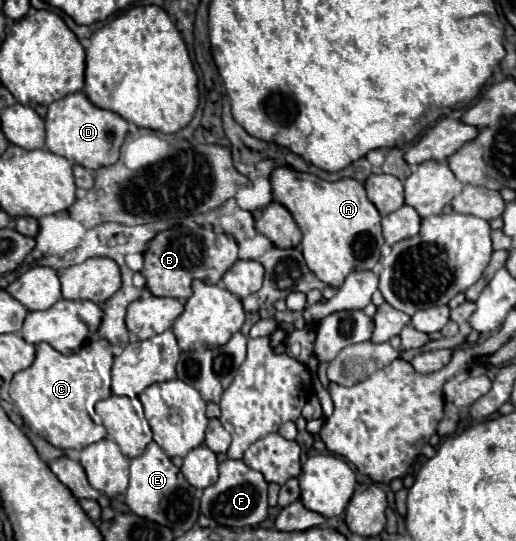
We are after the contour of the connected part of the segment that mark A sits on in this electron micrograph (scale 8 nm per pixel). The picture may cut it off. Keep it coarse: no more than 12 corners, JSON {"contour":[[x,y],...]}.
{"contour":[[273,170],[305,262],[339,288],[373,270],[381,214],[353,178]]}

